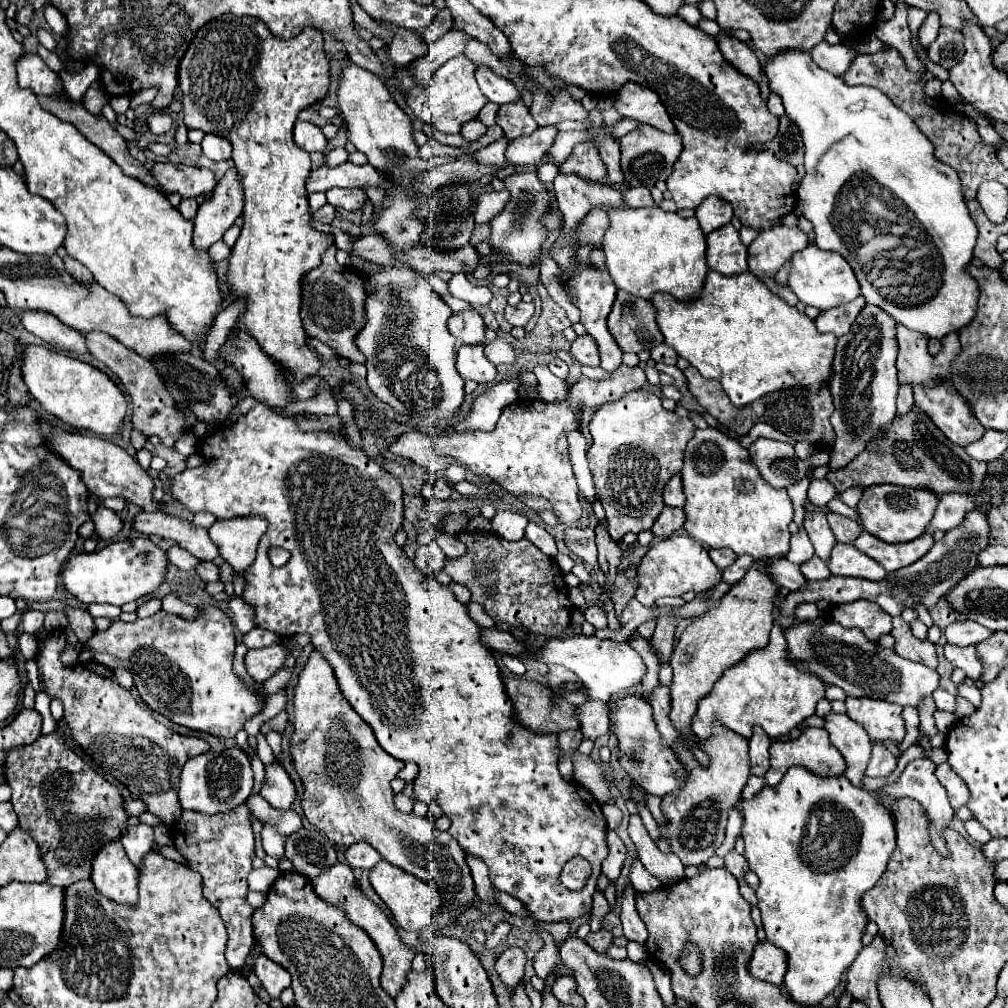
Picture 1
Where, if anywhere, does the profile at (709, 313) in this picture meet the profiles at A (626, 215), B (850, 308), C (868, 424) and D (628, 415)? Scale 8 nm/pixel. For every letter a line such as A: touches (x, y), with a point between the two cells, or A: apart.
A: touches (679, 299)
B: touches (824, 333)
C: touches (832, 362)
D: apart

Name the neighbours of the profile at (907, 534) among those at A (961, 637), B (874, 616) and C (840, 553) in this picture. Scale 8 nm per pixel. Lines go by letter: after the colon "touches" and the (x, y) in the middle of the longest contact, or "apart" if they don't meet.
A: apart
B: apart
C: apart

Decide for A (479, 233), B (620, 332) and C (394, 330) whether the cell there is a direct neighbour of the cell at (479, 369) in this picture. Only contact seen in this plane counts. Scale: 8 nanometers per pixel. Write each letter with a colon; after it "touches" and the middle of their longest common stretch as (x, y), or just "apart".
A: apart
B: apart
C: touches (456, 368)

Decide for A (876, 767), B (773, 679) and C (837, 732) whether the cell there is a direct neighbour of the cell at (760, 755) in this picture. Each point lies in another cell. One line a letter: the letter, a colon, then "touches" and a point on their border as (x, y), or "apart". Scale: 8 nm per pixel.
A: apart
B: touches (762, 729)
C: apart

